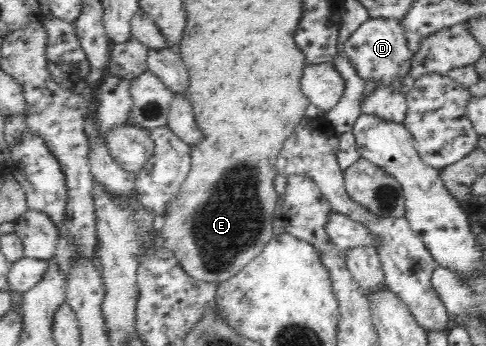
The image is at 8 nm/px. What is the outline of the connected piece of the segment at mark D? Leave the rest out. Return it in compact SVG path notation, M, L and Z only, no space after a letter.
M369 17L351 33L343 44L343 50L357 74L363 80L376 80L378 86L390 86L397 78L409 74L414 57L407 44L402 21L392 18Z

